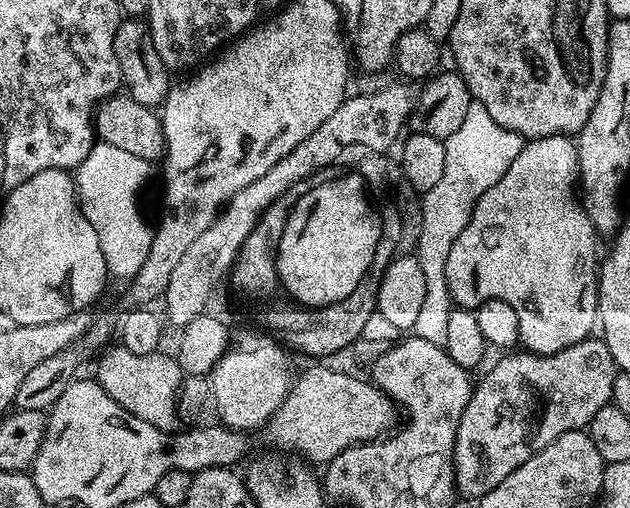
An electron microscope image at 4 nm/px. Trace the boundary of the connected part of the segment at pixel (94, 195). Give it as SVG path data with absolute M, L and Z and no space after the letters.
M95 143L77 169L73 170L78 204L100 239L100 251L104 251L106 272L111 278L135 277L144 259L148 259L152 229L146 226L138 210L138 192L150 169L151 162L135 159L128 155L128 151L120 151L120 147Z

